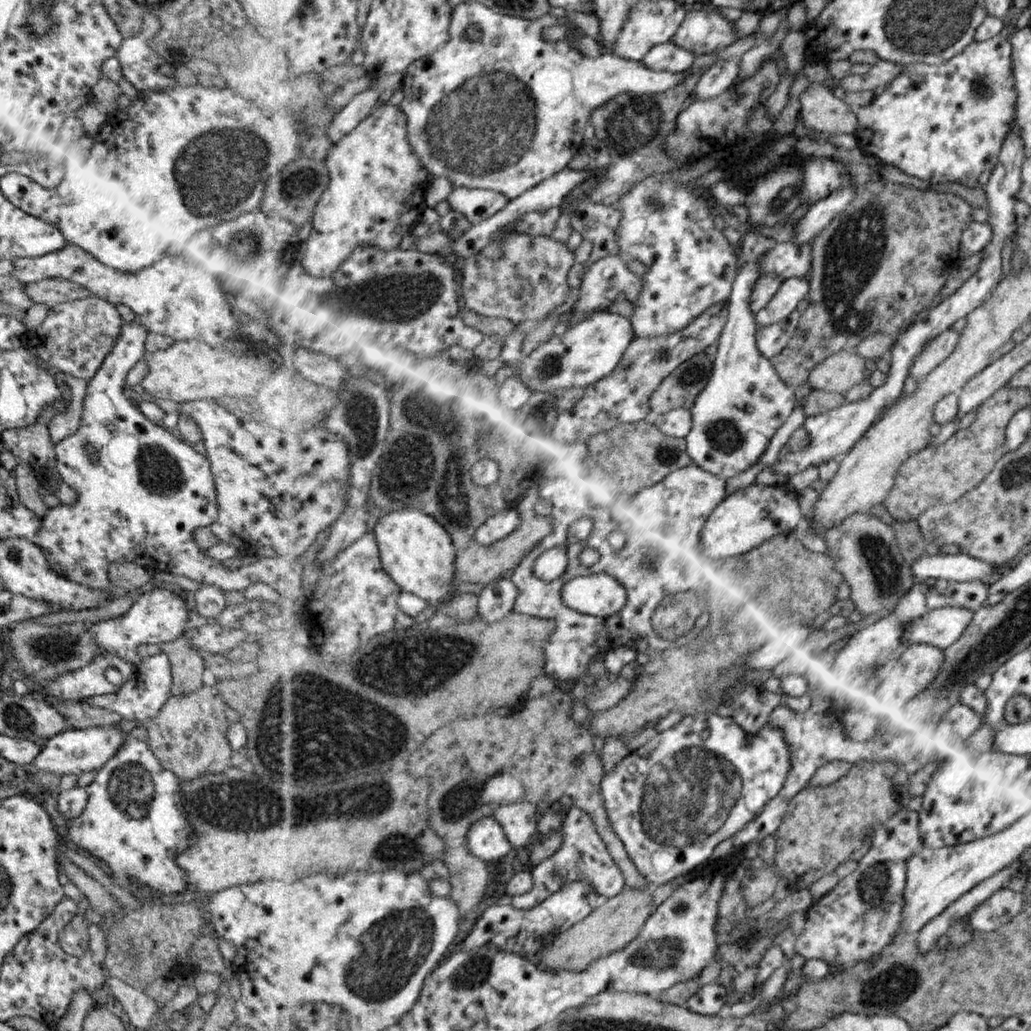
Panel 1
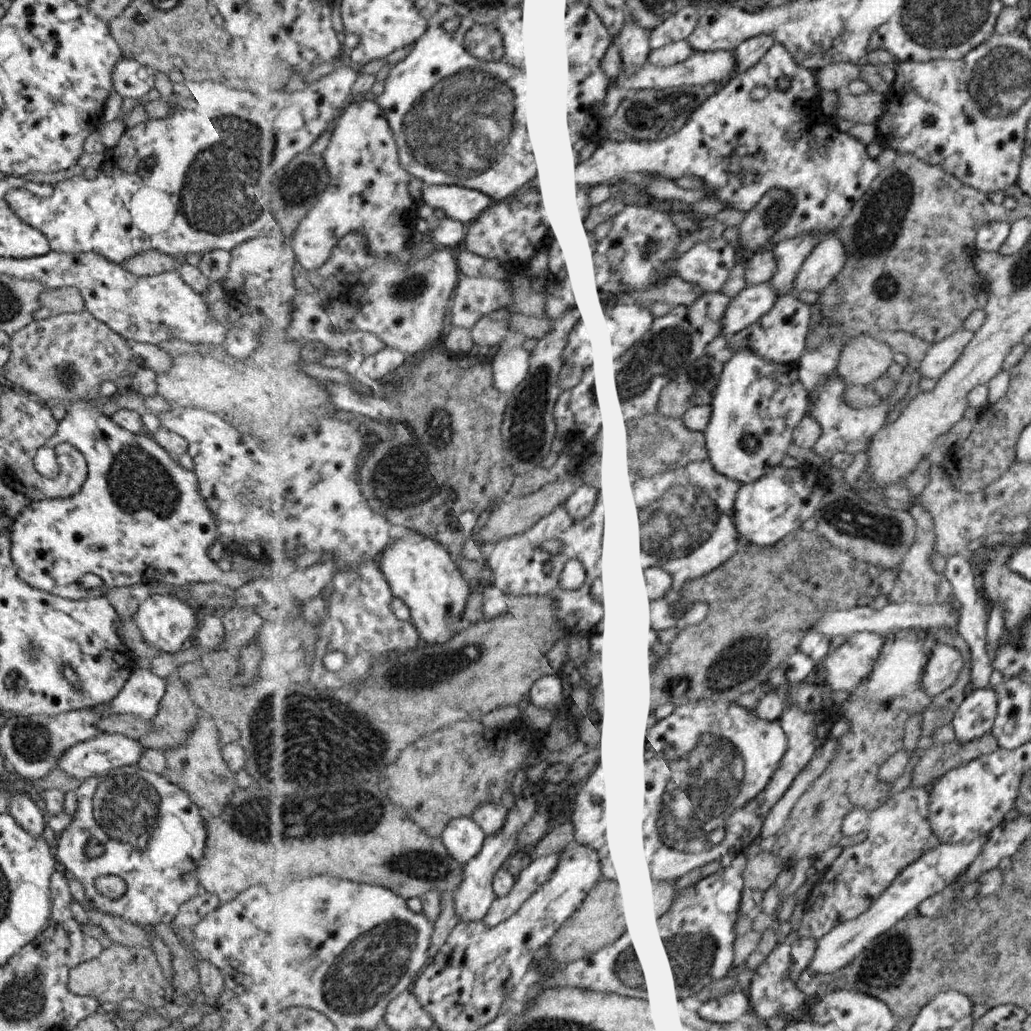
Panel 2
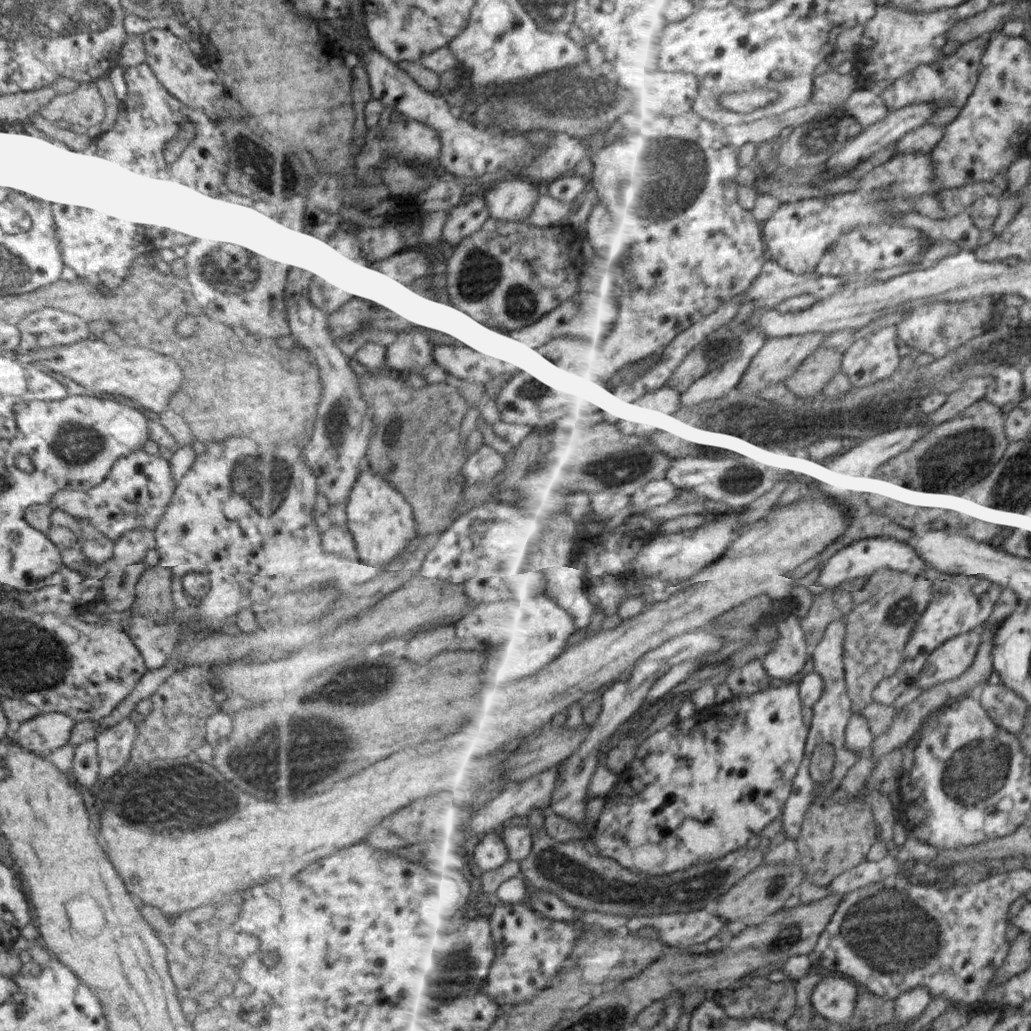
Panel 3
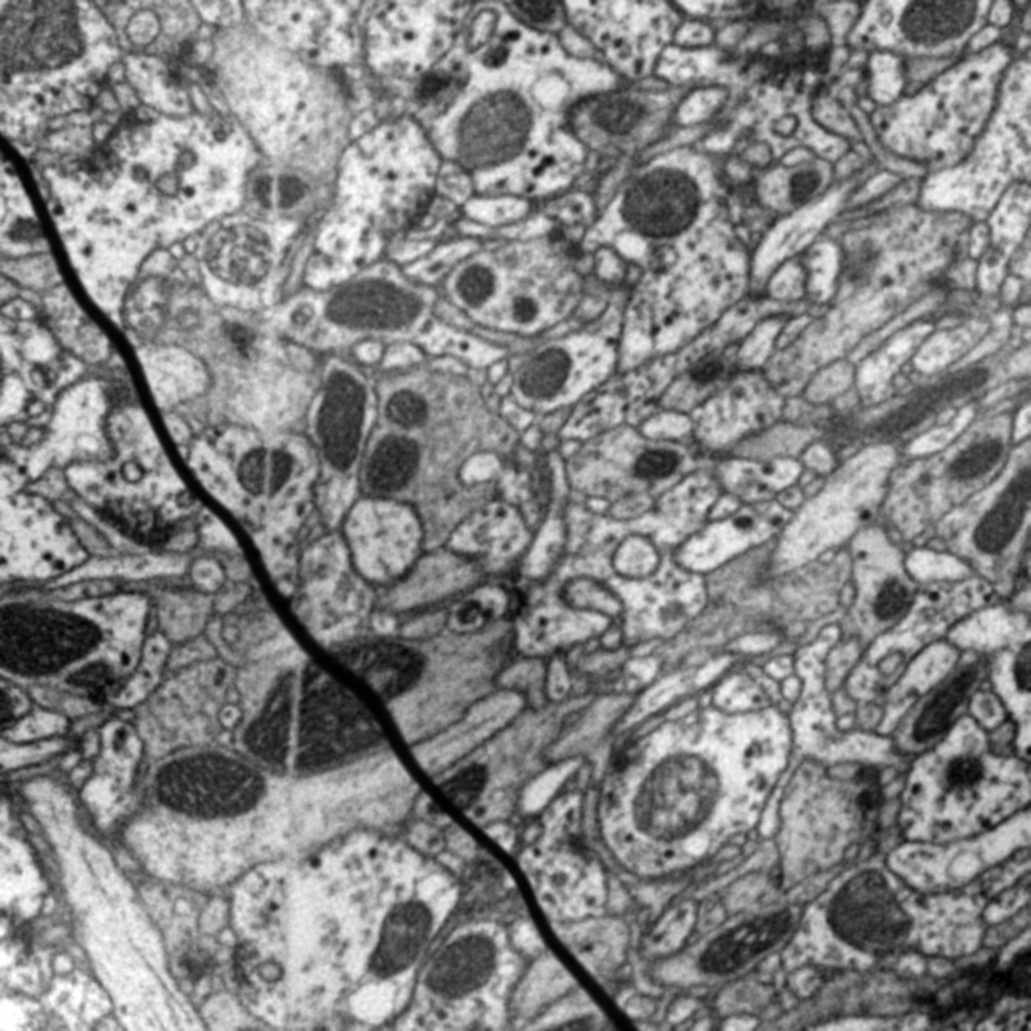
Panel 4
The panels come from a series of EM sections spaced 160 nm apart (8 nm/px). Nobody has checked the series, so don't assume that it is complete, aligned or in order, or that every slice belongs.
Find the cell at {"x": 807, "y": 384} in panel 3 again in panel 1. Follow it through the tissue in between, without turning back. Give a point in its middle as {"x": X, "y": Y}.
{"x": 839, "y": 374}

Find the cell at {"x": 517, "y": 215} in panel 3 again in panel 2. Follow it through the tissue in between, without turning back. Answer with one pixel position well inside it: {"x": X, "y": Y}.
{"x": 460, "y": 203}

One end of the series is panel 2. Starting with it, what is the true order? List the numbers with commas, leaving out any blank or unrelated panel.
2, 1, 4, 3

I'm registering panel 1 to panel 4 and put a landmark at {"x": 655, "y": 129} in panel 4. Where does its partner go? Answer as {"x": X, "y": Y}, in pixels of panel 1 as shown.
{"x": 649, "y": 124}

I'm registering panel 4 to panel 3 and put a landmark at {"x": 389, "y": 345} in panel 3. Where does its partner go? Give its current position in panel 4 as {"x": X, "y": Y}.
{"x": 397, "y": 331}

